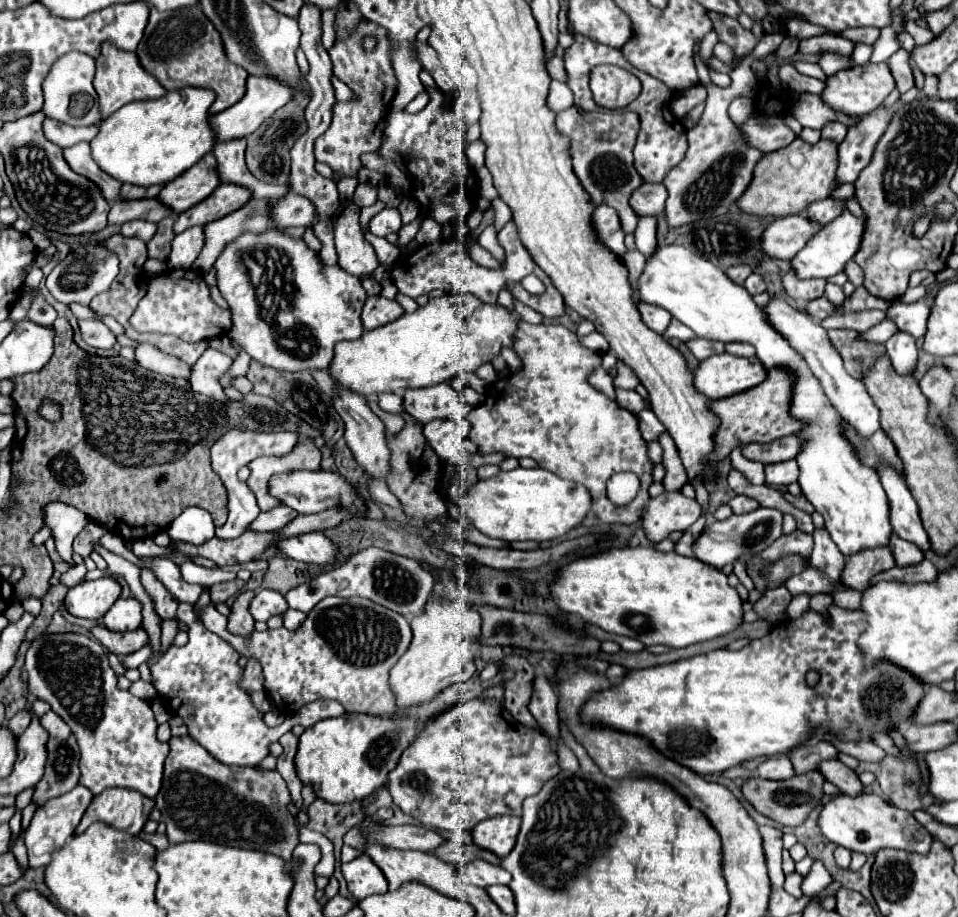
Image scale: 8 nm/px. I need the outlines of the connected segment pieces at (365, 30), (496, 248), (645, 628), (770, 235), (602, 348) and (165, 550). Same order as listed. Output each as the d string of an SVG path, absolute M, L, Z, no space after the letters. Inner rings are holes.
M360 19L360 27L356 27L356 31L352 31L352 35L344 39L344 43L334 43L328 51L334 75L344 81L354 93L354 99L338 101L336 107L332 107L332 123L328 131L314 143L316 161L326 163L334 173L356 175L362 167L360 155L380 153L382 149L384 127L388 125L390 115L388 109L398 93L398 81L392 67L392 51L392 41L384 27L368 19ZM364 35L374 35L378 39L378 47L372 53L364 53L360 47Z
M490 225L490 227L486 227L482 233L480 233L480 237L478 237L478 243L484 247L484 249L488 249L500 263L504 263L506 261L506 255L504 255L504 251L500 251L500 243L498 243L498 239L496 239L496 231L494 231L494 225Z
M622 547L622 549L610 549L606 553L598 553L598 555L592 555L592 557L584 557L584 559L578 559L570 565L566 565L558 579L554 581L552 585L552 595L558 599L558 605L560 609L568 611L568 613L576 613L580 615L584 621L592 623L592 625L598 625L602 627L604 631L608 633L616 633L616 635L626 635L626 637L632 637L632 639L638 639L642 641L644 645L668 645L672 649L682 649L682 647L688 647L688 645L696 645L696 643L702 643L702 641L708 641L708 639L716 639L716 637L722 637L734 629L738 629L742 625L742 617L744 617L744 611L742 611L742 599L738 595L738 591L728 583L728 575L722 573L720 569L716 567L710 567L694 557L684 557L684 555L676 555L674 551L672 553L662 553L662 551L656 551L654 547Z
M806 215L776 219L762 237L762 251L774 259L790 261L824 225L812 223Z
M596 331L590 333L590 335L580 337L580 343L582 343L584 347L596 351L596 353L606 353L606 351L608 351L608 341L606 341L600 333L596 333Z
M150 537L137 539L133 542L132 552L138 558L144 557L158 557L158 556L169 556L172 552L169 546L160 547L156 545Z

